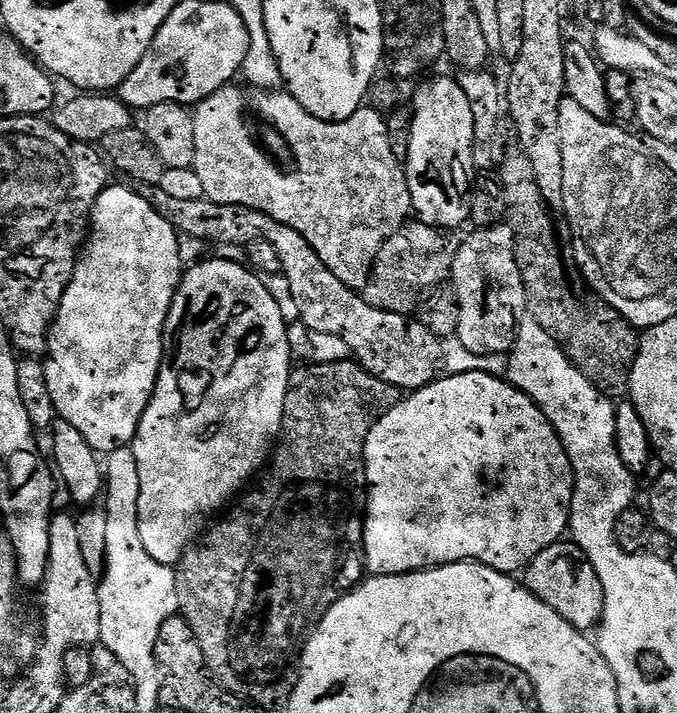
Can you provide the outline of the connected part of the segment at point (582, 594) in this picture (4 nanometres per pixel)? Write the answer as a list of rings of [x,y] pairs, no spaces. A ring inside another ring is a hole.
[[[561,542],[554,546],[546,546],[538,558],[528,563],[523,569],[522,583],[554,614],[566,618],[570,626],[574,626],[582,633],[587,633],[588,628],[595,629],[599,625],[604,613],[604,595],[602,582],[598,582],[598,574],[594,574],[594,566],[584,557],[584,551],[574,542]]]

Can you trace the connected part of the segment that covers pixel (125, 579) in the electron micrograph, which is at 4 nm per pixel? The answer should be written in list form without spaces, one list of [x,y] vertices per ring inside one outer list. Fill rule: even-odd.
[[[131,447],[119,448],[106,456],[106,540],[104,542],[104,563],[106,567],[96,589],[98,606],[100,607],[100,639],[103,647],[112,651],[124,664],[124,669],[132,677],[137,689],[144,688],[148,679],[154,676],[152,646],[156,640],[162,622],[171,618],[177,611],[176,607],[176,574],[167,564],[159,564],[150,558],[138,538],[136,526],[136,506],[138,504],[138,468],[134,462]]]

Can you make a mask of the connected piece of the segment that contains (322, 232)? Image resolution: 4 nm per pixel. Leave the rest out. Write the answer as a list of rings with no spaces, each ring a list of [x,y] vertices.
[[[229,86],[210,94],[201,104],[195,105],[192,112],[192,137],[194,138],[194,162],[192,169],[198,174],[199,181],[202,182],[202,190],[207,199],[214,202],[222,202],[230,206],[250,206],[259,212],[265,212],[270,218],[290,226],[290,230],[298,230],[302,238],[318,254],[318,258],[325,264],[339,280],[351,281],[351,276],[363,277],[369,271],[370,265],[376,258],[378,251],[395,232],[404,226],[405,222],[413,215],[412,199],[408,189],[408,174],[405,165],[394,154],[390,154],[390,142],[388,141],[388,121],[385,117],[378,115],[374,110],[366,106],[361,106],[350,118],[345,120],[319,120],[310,115],[304,107],[298,103],[287,90],[277,90],[275,92],[260,92],[256,100],[256,112],[268,124],[276,127],[276,132],[288,143],[288,148],[292,151],[292,156],[296,159],[296,169],[293,172],[284,173],[262,149],[256,145],[256,140],[252,137],[252,132],[248,129],[248,124],[244,121],[244,92],[237,86]]]

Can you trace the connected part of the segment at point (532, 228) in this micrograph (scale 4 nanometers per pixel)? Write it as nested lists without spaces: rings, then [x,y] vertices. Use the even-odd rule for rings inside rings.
[[[501,123],[500,127],[496,129],[495,136],[490,141],[492,152],[496,156],[500,156],[500,168],[498,167],[498,178],[502,182],[502,186],[506,190],[506,206],[508,207],[508,215],[506,217],[506,223],[512,232],[516,236],[516,261],[518,262],[518,270],[522,274],[522,286],[524,287],[524,303],[527,311],[529,312],[531,319],[538,322],[538,326],[542,326],[542,330],[546,330],[546,334],[550,334],[550,338],[554,338],[554,342],[559,348],[562,349],[570,358],[570,362],[576,369],[582,373],[593,386],[600,392],[604,393],[609,398],[624,398],[628,396],[628,383],[630,382],[630,374],[632,373],[632,367],[634,366],[634,358],[638,354],[638,346],[640,345],[640,336],[637,329],[633,328],[630,322],[626,322],[626,318],[622,318],[622,314],[613,312],[607,304],[600,302],[597,303],[597,308],[587,308],[582,301],[576,297],[576,292],[572,289],[572,284],[568,281],[568,272],[564,269],[564,256],[560,253],[560,240],[556,237],[556,228],[552,225],[552,216],[554,216],[553,209],[548,207],[548,203],[542,198],[542,190],[538,190],[538,178],[534,178],[534,166],[530,166],[530,158],[526,158],[526,154],[522,150],[520,145],[520,139],[516,133],[516,129],[512,127],[511,123]]]

